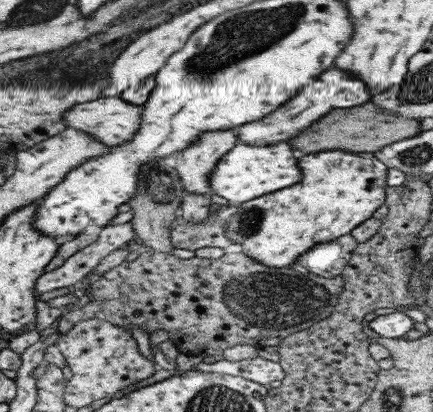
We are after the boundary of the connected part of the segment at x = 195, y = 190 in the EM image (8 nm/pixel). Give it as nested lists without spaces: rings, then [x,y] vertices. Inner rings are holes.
[[[232,128],[218,132],[204,132],[188,148],[177,152],[173,170],[182,182],[182,189],[190,194],[210,196],[212,190],[208,176],[212,174],[218,158],[222,158],[236,142],[238,138]]]

